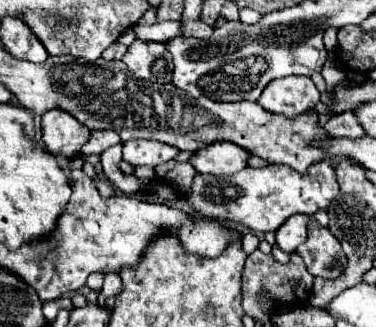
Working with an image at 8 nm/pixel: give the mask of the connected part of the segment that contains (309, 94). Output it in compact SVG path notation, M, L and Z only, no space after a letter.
M310 77L274 79L274 83L266 85L258 103L270 113L282 113L294 119L320 103L320 91L314 87Z

